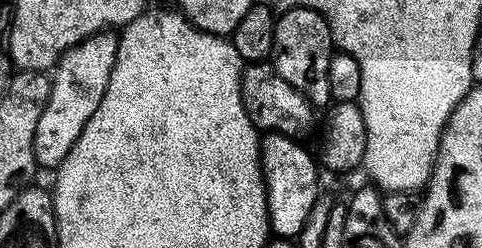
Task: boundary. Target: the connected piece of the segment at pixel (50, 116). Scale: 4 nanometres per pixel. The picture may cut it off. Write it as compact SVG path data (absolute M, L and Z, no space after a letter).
M112 31L99 32L70 48L57 61L51 72L51 98L43 110L43 118L39 118L35 134L35 158L38 169L56 170L63 158L71 154L71 146L75 146L79 134L83 134L91 114L99 110L99 102L103 102L111 70L117 61L118 43L118 37Z

